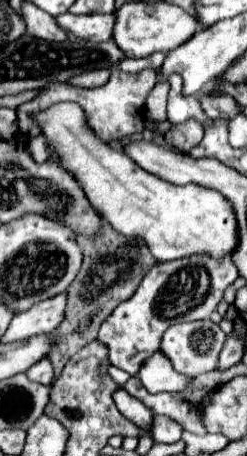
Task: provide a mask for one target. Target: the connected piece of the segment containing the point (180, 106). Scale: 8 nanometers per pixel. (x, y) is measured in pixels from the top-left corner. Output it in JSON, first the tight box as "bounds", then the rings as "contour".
{"bounds":[168,75,210,127],"contour":[[[172,75],[168,79],[170,83],[170,97],[168,97],[168,119],[174,119],[174,123],[184,123],[186,119],[196,119],[204,127],[210,123],[210,119],[204,115],[204,109],[200,107],[200,97],[184,97],[180,95],[182,81],[178,75]]]}

